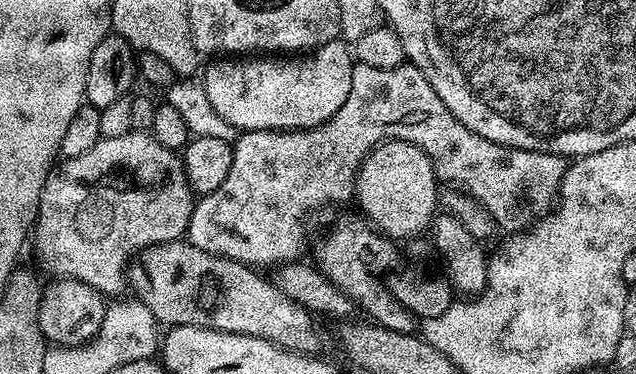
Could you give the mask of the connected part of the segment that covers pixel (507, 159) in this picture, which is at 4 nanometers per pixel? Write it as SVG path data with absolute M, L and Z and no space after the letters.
M357 62L354 63L353 73L351 74L351 94L347 94L347 102L343 102L343 106L339 106L339 110L335 110L335 114L327 122L323 122L314 128L295 128L283 132L276 132L275 130L241 132L237 139L232 141L233 157L231 158L231 171L227 173L227 178L223 182L223 186L219 186L219 190L200 197L194 203L193 213L189 219L188 243L199 246L199 250L203 250L204 252L210 252L216 256L226 256L228 260L238 260L240 264L248 264L250 266L258 266L257 264L280 266L286 262L296 261L300 257L297 255L301 252L301 243L305 240L305 232L301 229L301 224L297 220L303 219L308 212L313 212L316 208L323 207L324 204L335 204L339 200L347 199L348 196L350 199L355 192L357 171L361 168L361 163L369 157L369 153L377 145L385 143L386 140L402 140L408 144L419 146L419 150L423 150L423 154L427 154L427 158L431 162L433 172L436 174L438 181L463 188L469 195L474 196L479 202L483 202L483 206L487 206L487 210L491 210L491 218L493 219L494 225L498 229L506 228L506 233L509 234L516 234L528 229L534 221L546 215L554 207L567 167L566 157L547 154L546 152L532 152L531 150L508 148L502 144L491 142L482 136L477 136L471 130L467 130L467 126L463 126L463 122L459 122L459 118L455 118L455 114L451 114L451 110L447 110L447 106L443 106L443 98L439 98L439 94L435 94L431 82L427 82L424 74L417 68L414 68L412 64L406 62L400 64L398 68L392 68L391 70L375 70L375 66L367 66L366 64Z

